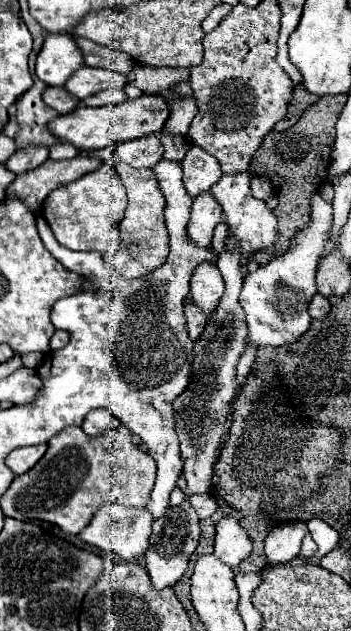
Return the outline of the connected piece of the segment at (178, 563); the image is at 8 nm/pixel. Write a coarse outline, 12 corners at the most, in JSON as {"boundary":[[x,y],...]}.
{"boundary":[[183,500],[153,522],[145,568],[155,590],[187,570],[201,536]]}

